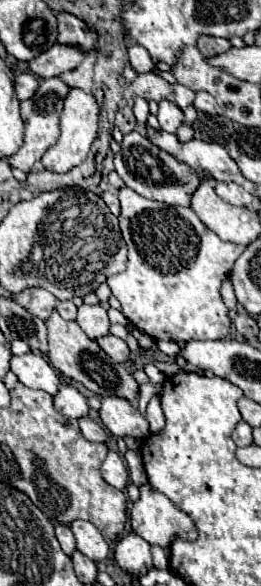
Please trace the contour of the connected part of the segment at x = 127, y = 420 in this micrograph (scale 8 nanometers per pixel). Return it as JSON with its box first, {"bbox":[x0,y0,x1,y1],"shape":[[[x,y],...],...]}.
{"bbox":[100,397,150,439],"shape":[[[104,397],[100,407],[100,419],[116,437],[132,435],[136,439],[144,439],[150,435],[144,415],[128,399],[122,397]]]}

